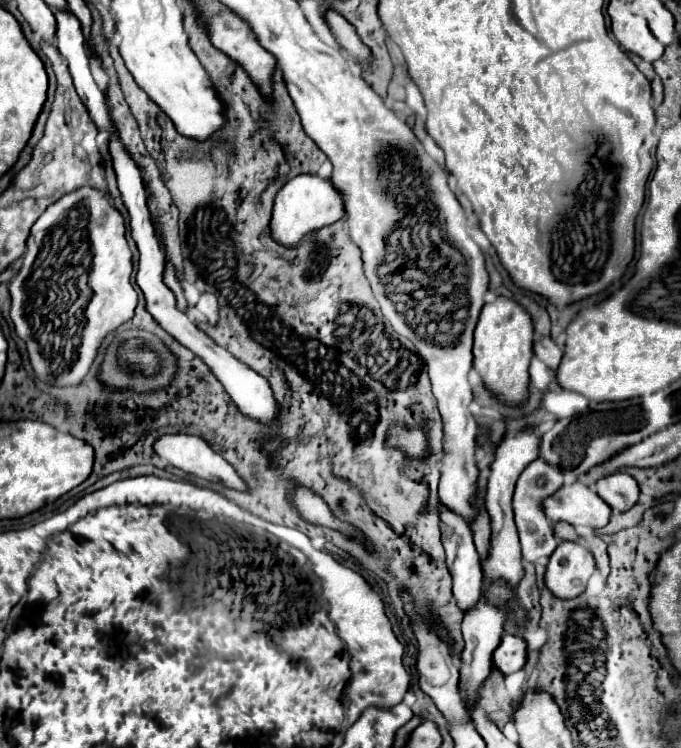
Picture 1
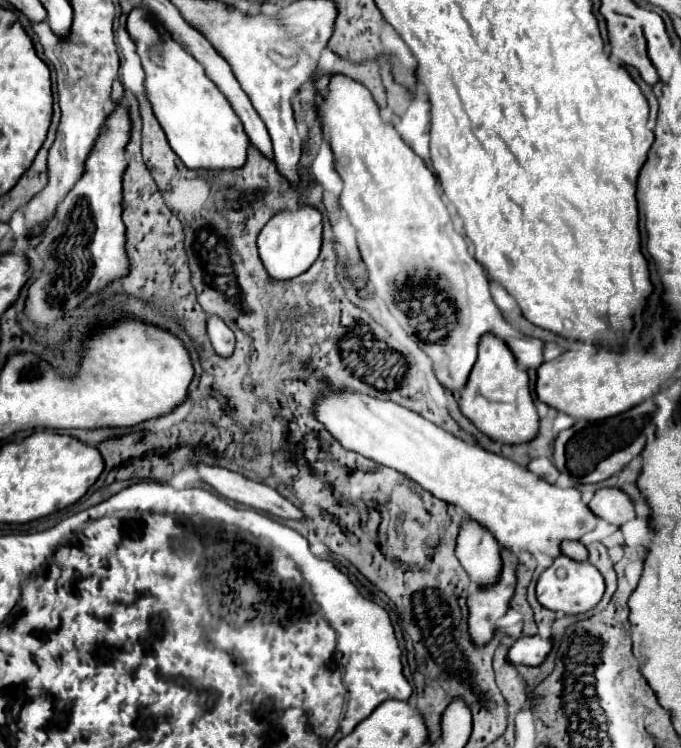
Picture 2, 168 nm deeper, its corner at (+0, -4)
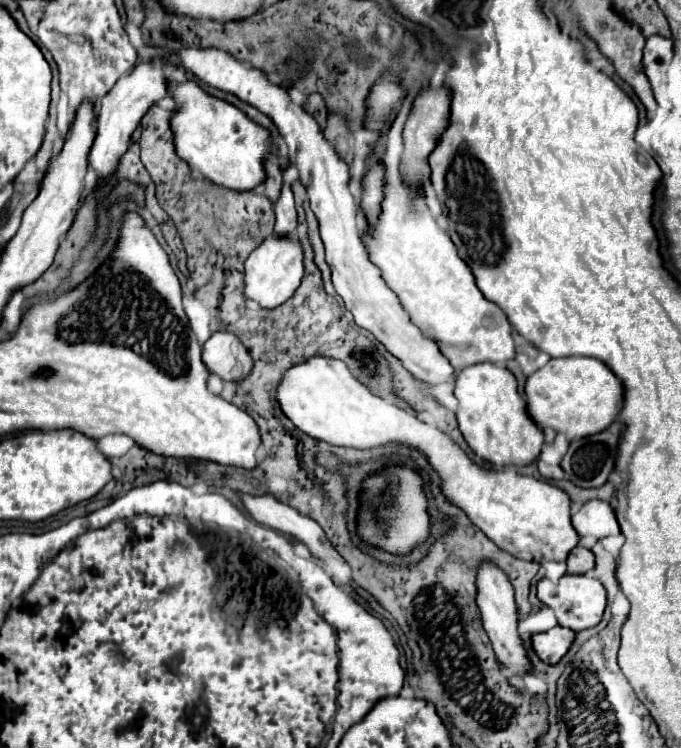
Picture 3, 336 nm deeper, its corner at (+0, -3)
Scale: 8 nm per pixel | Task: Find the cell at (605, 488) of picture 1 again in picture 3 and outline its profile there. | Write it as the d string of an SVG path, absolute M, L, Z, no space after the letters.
M588 500L582 504L582 508L572 516L572 524L580 536L604 538L620 534L616 512L606 500Z

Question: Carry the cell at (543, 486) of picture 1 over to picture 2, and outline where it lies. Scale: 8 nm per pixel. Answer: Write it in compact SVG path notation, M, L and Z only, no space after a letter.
M534 459L530 465L528 465L528 469L532 471L532 473L536 473L538 477L542 477L544 481L548 481L548 483L556 483L556 479L558 479L558 475L560 475L560 471L554 467L554 463L552 461L548 461L548 459Z

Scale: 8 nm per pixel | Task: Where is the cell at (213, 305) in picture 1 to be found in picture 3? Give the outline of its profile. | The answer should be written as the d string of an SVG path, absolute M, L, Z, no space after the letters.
M214 332L202 350L204 364L222 380L240 380L252 370L252 358L232 332Z

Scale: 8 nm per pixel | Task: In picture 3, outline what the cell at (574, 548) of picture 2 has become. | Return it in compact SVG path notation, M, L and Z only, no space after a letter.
M576 546L576 548L568 554L566 564L568 564L568 572L570 572L570 574L586 574L588 570L594 568L594 554L592 554L588 548Z

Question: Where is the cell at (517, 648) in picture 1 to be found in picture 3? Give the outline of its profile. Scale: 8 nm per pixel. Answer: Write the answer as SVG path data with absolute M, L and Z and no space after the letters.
M554 626L548 632L532 636L532 650L544 664L556 664L570 648L574 632L562 626Z

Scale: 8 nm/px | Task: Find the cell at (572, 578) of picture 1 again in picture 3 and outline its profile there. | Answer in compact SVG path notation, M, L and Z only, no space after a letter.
M564 574L558 582L542 578L542 580L538 580L536 596L540 602L544 602L548 608L554 610L560 626L566 626L574 632L596 626L606 608L606 590L604 590L602 582L588 574Z

